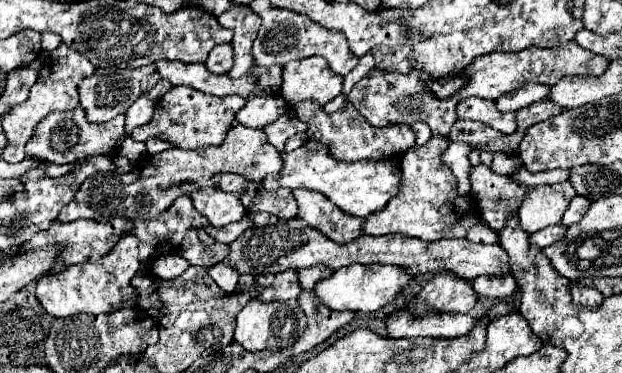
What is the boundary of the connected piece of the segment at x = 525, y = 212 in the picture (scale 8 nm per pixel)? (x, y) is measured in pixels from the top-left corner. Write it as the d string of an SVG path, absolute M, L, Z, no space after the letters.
M562 181L556 185L540 185L524 195L524 203L520 205L520 225L524 231L534 233L548 225L556 225L562 221L562 215L576 195L570 181Z

